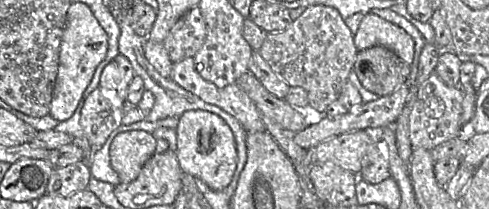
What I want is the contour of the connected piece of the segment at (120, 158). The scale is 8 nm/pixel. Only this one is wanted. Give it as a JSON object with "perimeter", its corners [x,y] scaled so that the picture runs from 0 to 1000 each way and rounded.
{"perimeter":[[[294,622],[239,641],[225,694],[225,785],[252,876],[276,861],[294,785],[317,737],[321,670]]]}

